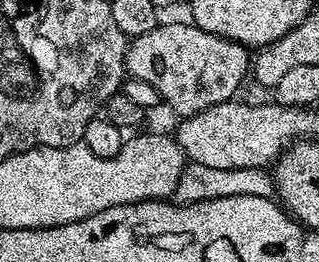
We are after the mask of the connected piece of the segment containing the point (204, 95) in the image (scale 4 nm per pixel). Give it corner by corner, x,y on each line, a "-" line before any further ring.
180,21
161,23
154,27
154,31
146,31
146,35
131,38
128,43
128,54
124,60
124,67
128,77
143,79
158,91
161,102
169,105
174,112
180,113
181,118
193,117
195,113
206,111
223,101
231,101
237,96
244,76
250,73
250,53
245,46
236,41
228,41
213,33
202,31
197,25

